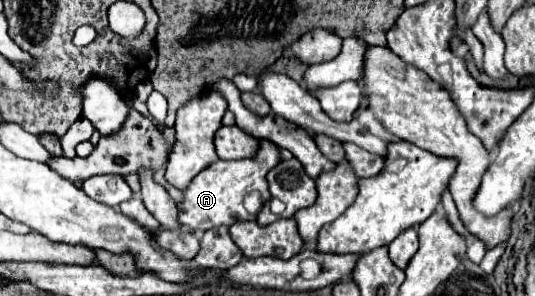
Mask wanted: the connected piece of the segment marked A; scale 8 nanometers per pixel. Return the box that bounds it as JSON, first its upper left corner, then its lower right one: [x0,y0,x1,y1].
[177,140,279,230]

